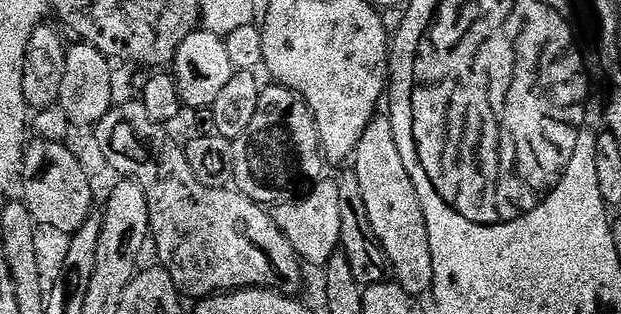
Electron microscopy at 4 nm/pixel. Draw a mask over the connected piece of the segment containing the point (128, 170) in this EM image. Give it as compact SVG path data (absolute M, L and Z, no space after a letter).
M141 102L115 103L93 129L92 135L103 158L119 172L117 175L136 181L140 190L144 190L144 198L148 198L152 248L154 244L158 251L157 263L170 275L183 297L209 298L224 292L237 292L239 288L277 289L281 286L290 290L293 284L301 282L303 261L298 259L296 250L292 250L292 242L284 238L280 226L276 226L273 215L243 192L229 187L209 188L196 182L183 145L172 142L165 127L148 116Z

